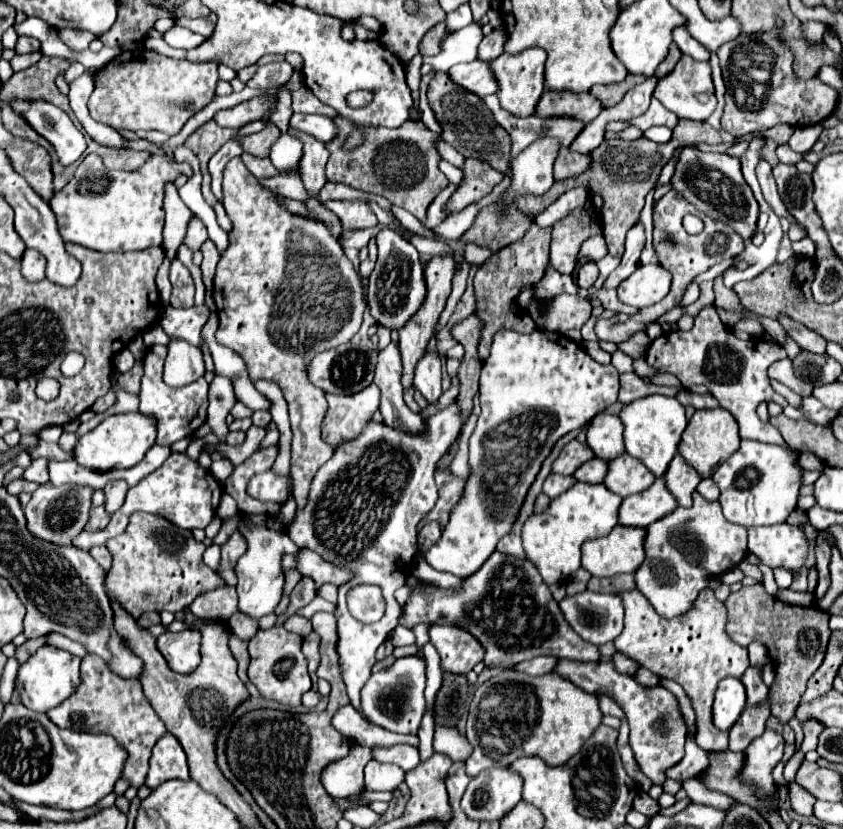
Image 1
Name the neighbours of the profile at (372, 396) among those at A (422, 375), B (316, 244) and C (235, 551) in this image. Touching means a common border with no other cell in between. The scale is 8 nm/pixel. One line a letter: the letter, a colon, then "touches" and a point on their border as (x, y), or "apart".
A: apart
B: touches (322, 421)
C: apart

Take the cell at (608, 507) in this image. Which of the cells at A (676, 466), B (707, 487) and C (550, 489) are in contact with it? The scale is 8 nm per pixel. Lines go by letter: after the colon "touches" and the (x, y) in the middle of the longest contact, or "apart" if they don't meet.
A: apart
B: apart
C: touches (564, 491)

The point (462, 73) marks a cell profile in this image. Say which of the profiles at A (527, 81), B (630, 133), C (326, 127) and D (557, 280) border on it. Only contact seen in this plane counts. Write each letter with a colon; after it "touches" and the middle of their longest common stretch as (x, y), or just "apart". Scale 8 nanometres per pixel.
A: touches (493, 77)
B: apart
C: apart
D: apart

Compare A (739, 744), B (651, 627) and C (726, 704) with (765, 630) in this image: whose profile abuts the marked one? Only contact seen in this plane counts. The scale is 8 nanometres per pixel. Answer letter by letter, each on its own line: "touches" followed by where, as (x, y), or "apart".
A: touches (769, 707)
B: touches (727, 632)
C: apart

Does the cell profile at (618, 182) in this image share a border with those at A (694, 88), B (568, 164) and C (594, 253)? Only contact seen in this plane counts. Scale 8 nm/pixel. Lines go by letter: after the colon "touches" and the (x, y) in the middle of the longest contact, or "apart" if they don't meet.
A: touches (692, 119)
B: touches (579, 174)
C: touches (605, 243)

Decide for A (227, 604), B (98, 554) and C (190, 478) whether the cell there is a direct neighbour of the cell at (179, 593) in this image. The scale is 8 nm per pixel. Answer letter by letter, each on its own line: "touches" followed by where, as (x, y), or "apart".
A: touches (204, 593)
B: touches (110, 556)
C: touches (149, 513)

